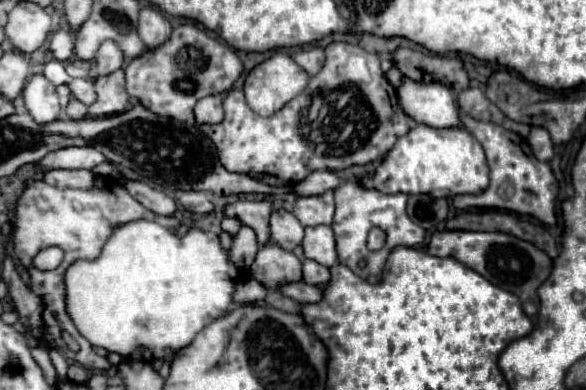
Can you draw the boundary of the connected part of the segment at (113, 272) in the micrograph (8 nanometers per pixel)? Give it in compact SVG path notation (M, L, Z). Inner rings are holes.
M139 219L117 227L97 259L81 259L67 269L67 313L79 333L95 347L105 347L121 355L143 355L131 357L143 361L169 359L175 351L187 347L205 325L231 307L231 295L239 279L241 271L229 263L217 235L189 229L183 237L177 237L155 221Z

